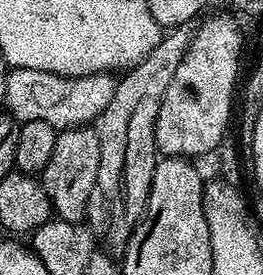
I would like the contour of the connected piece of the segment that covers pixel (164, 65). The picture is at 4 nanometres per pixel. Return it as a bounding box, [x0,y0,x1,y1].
[85,26,192,253]

